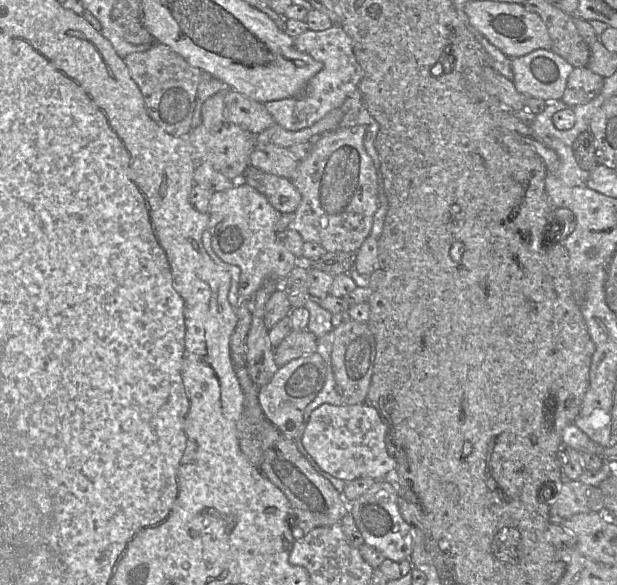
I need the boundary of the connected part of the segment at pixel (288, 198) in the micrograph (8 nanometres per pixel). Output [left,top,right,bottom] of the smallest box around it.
[243,167,301,213]

